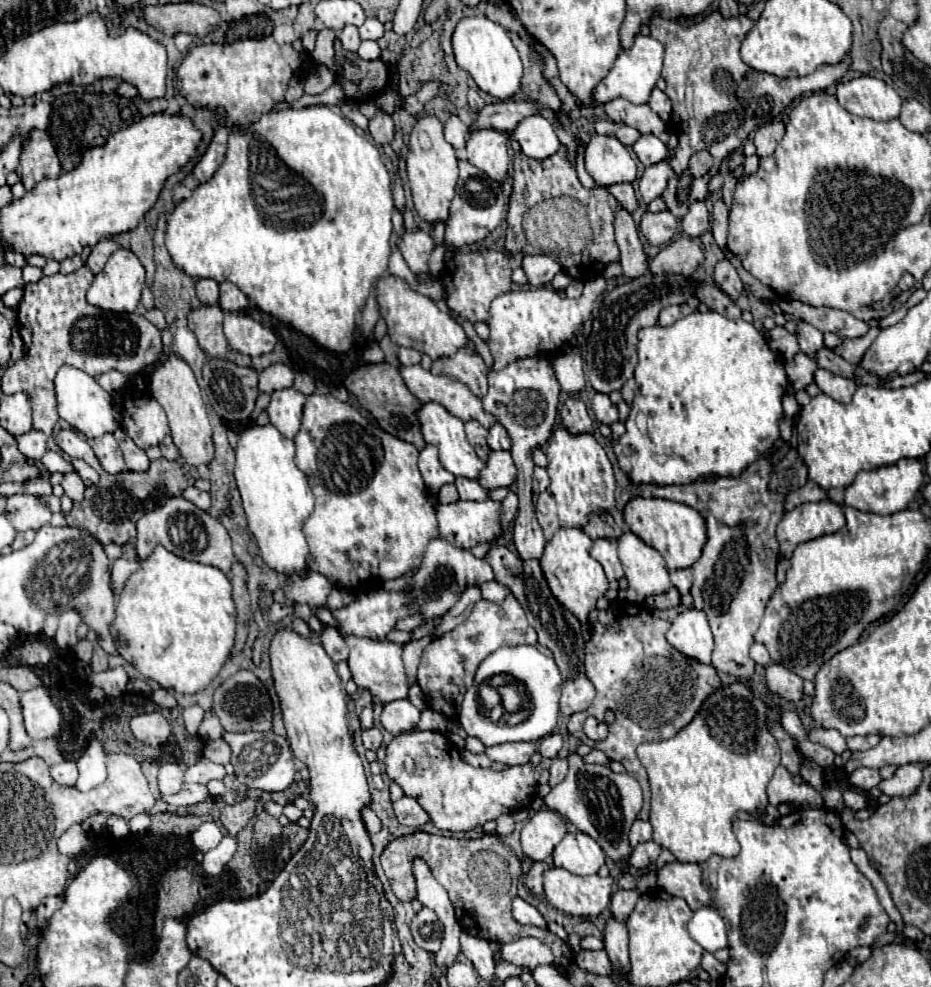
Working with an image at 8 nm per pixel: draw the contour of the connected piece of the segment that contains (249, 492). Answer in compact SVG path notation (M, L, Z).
M272 423L266 425L252 425L242 431L238 445L236 445L236 469L234 477L244 501L244 511L248 517L248 527L256 537L260 547L260 557L278 573L294 573L306 571L306 555L308 545L302 535L302 521L314 511L314 495L310 491L306 475L294 465L294 441L282 435Z

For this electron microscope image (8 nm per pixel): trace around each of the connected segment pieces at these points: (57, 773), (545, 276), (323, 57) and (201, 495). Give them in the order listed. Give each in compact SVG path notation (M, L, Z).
M62 761L52 767L52 777L58 785L76 785L78 767L74 761Z
M546 253L540 255L526 255L522 261L522 269L528 275L528 283L534 287L544 287L548 285L556 273L562 271L560 263Z
M322 29L318 33L312 58L322 65L326 65L332 73L340 71L340 65L336 63L336 51L334 51L336 31L334 29Z
M188 487L188 489L182 493L182 497L188 499L188 501L192 501L194 505L198 505L198 507L204 509L204 511L208 511L208 507L210 507L210 493L200 491L200 489L196 489L196 487Z

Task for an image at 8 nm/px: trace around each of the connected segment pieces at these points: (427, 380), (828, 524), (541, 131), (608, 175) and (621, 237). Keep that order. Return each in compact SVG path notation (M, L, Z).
M420 365L404 367L400 369L400 375L406 387L418 399L436 401L458 419L462 421L476 419L486 429L490 429L496 423L496 419L488 411L484 411L482 399L478 399L464 383L458 383L456 379L450 379L446 375L432 375L430 371L424 371Z
M824 499L818 503L802 503L792 511L786 511L778 523L776 539L780 543L780 551L790 559L792 551L798 543L836 533L846 525L846 517L842 505Z
M532 115L518 123L512 137L520 143L522 153L532 159L548 159L560 147L554 125L542 115Z
M590 135L590 143L584 147L586 171L592 175L596 185L606 187L612 183L636 179L636 163L628 149L612 135Z
M620 207L616 211L616 243L620 247L620 263L624 269L624 275L634 279L640 277L646 271L646 255L642 251L642 243L638 239L638 229L636 223L632 221L632 215L628 209Z

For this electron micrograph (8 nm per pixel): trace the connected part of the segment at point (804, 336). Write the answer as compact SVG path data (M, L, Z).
M800 321L800 323L798 323L796 337L798 337L800 349L802 349L808 357L814 357L816 351L824 345L824 343L822 343L822 331L818 331L814 325L810 325L810 323L806 323L806 321Z

